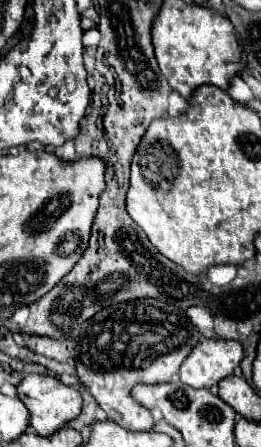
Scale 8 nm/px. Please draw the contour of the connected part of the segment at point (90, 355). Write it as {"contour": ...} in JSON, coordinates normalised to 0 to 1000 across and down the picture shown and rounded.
{"contour":[[[609,669],[425,682],[318,723],[287,794],[295,839],[425,942],[487,964],[579,964],[594,937],[571,915],[502,888],[502,870],[533,857],[655,852],[762,763],[770,745],[678,682]]]}

